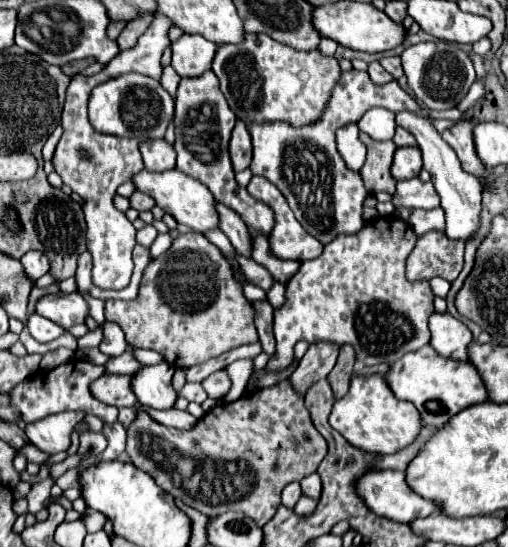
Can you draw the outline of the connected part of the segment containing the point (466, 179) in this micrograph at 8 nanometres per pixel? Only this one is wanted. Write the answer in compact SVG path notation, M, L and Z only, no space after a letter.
M397 112L395 122L397 122L399 126L403 126L405 130L409 130L409 132L415 136L417 146L419 146L421 152L423 152L423 168L431 174L433 184L435 184L435 190L437 190L437 194L441 196L441 208L445 210L445 216L447 216L445 234L451 236L451 238L467 240L467 238L475 232L475 228L477 228L477 224L479 224L481 190L483 190L481 182L479 182L473 174L465 172L465 170L461 168L461 164L459 164L455 152L453 152L453 148L449 148L449 144L443 142L441 134L429 124L429 120L417 116L417 114L413 114L413 112Z

